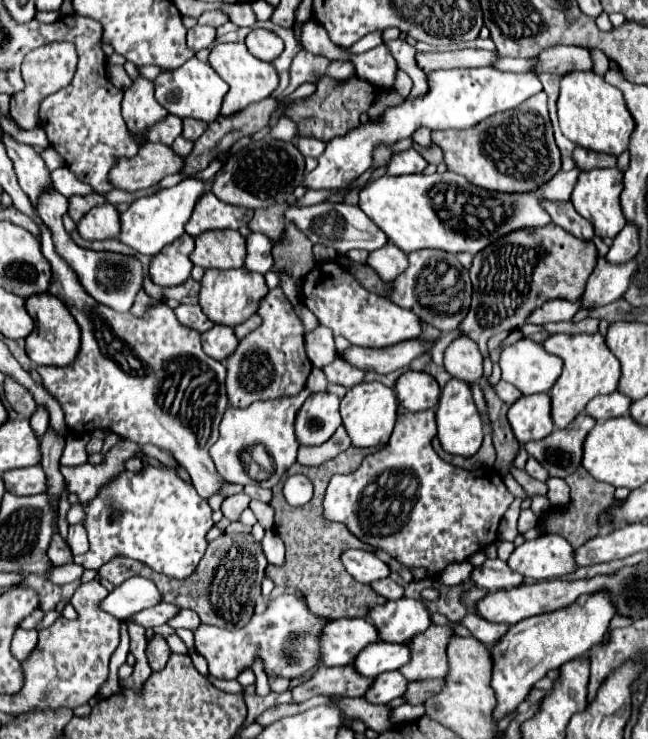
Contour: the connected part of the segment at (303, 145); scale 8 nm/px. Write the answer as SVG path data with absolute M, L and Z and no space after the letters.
M301 137L297 141L297 147L303 155L309 155L309 157L319 157L319 153L323 153L327 143L321 143L319 139L313 139L313 137Z

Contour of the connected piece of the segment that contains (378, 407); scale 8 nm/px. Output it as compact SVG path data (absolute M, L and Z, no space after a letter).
M379 381L359 383L345 393L345 397L341 399L339 413L343 419L343 427L347 429L355 447L385 445L391 437L391 431L393 431L393 425L397 419L397 397L395 397L393 389L385 387Z

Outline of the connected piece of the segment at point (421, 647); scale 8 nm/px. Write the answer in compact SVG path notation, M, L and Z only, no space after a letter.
M431 625L419 637L413 637L411 647L411 661L399 669L407 681L419 679L443 679L447 675L447 645L455 631L449 625Z

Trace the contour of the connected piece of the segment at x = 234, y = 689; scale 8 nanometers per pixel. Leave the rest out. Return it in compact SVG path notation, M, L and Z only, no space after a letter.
M211 674L208 676L209 681L211 684L213 684L216 688L221 689L227 693L242 693L243 692L243 686L236 680L223 680L223 679L217 679L213 677Z

